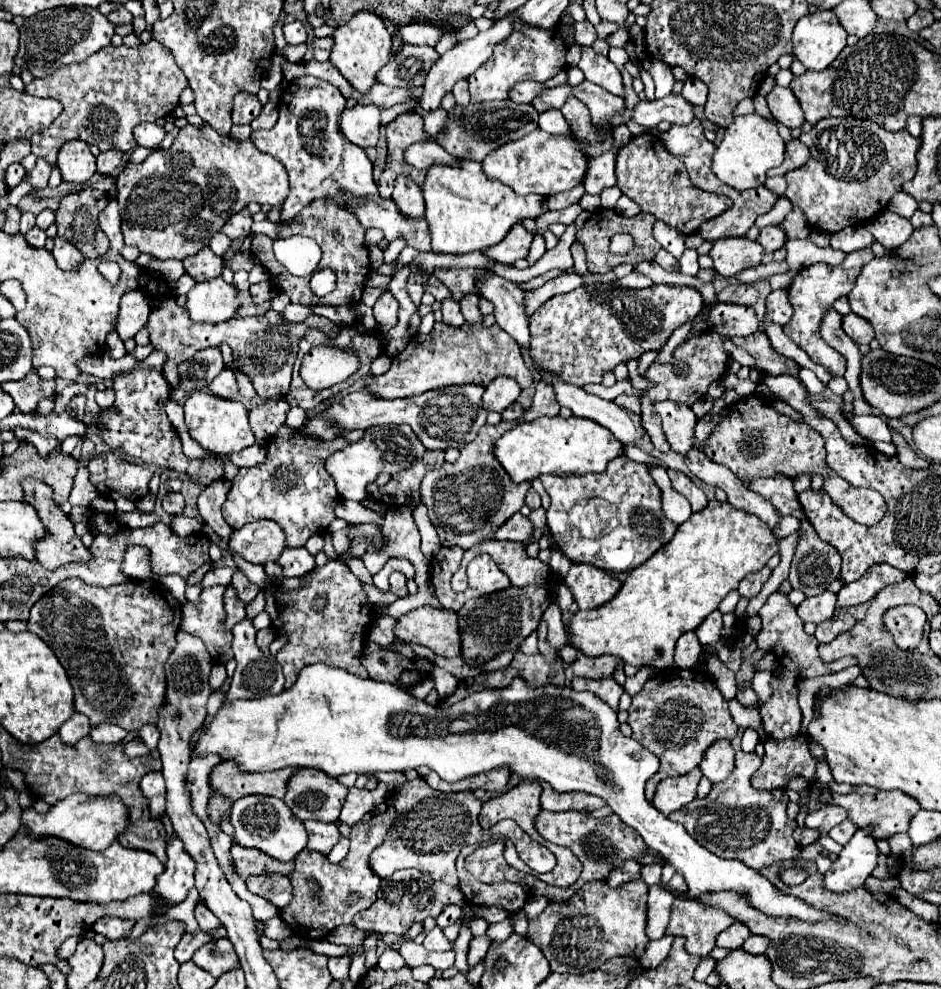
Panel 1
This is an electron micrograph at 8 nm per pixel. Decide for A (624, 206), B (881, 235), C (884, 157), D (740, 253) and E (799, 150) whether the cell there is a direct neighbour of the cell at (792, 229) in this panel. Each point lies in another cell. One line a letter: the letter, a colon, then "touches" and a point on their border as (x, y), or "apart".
A: apart
B: apart
C: touches (803, 215)
D: apart
E: apart

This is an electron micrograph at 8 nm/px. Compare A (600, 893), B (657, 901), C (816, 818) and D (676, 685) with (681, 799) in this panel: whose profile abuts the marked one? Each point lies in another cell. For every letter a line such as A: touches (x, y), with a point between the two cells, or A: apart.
A: apart
B: apart
C: apart
D: touches (670, 777)

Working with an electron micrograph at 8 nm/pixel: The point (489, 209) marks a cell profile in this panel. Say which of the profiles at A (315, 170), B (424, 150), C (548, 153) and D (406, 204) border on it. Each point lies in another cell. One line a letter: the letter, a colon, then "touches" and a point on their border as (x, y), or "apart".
A: touches (428, 232)
B: touches (446, 164)
C: touches (508, 185)
D: touches (424, 201)

